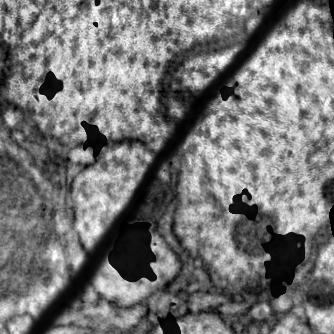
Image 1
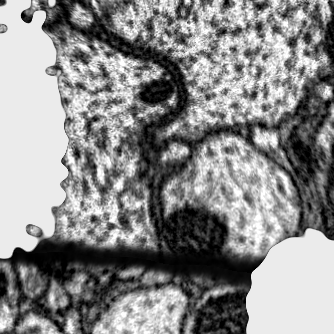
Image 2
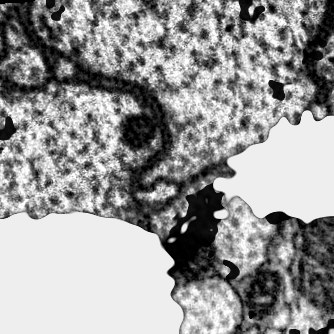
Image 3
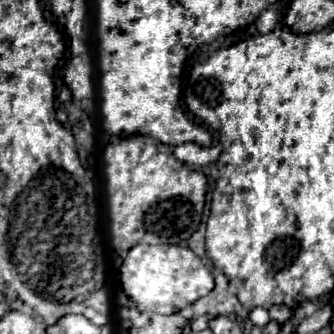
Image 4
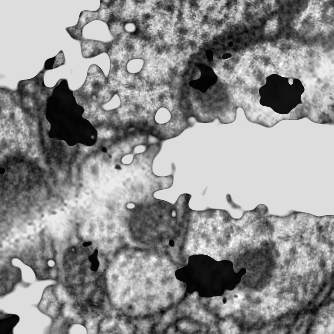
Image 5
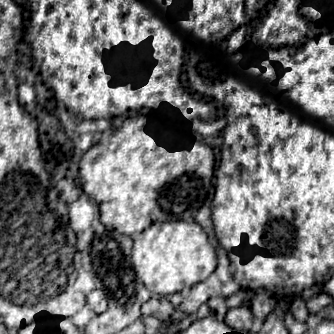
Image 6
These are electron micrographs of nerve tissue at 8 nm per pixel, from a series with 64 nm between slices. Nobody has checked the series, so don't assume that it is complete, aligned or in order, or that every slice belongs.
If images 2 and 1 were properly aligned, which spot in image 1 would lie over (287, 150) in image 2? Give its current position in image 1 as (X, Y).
(63, 164)

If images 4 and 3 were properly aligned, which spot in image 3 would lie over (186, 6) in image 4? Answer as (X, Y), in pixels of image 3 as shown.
(148, 45)

